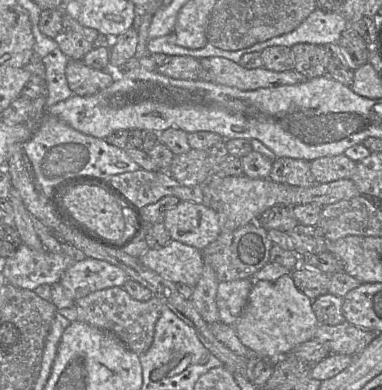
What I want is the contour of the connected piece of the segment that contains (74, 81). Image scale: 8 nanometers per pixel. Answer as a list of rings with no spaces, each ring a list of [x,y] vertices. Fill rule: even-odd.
[[[69,59],[66,78],[73,94],[90,96],[110,86],[116,78],[116,73],[110,64],[106,70],[95,70],[81,60]]]

